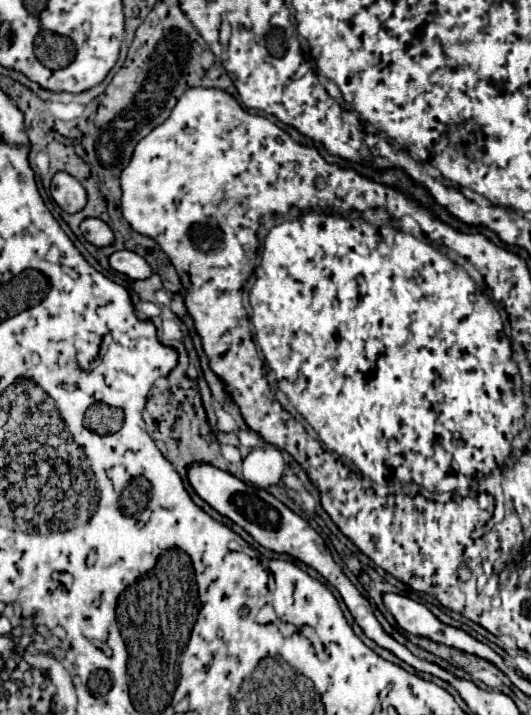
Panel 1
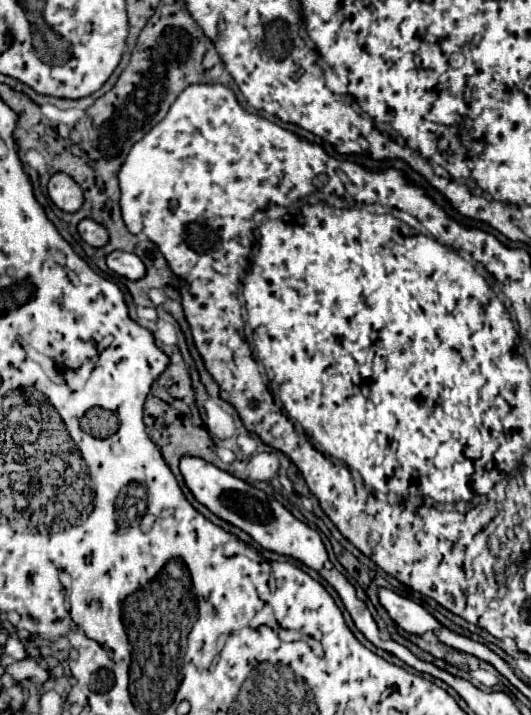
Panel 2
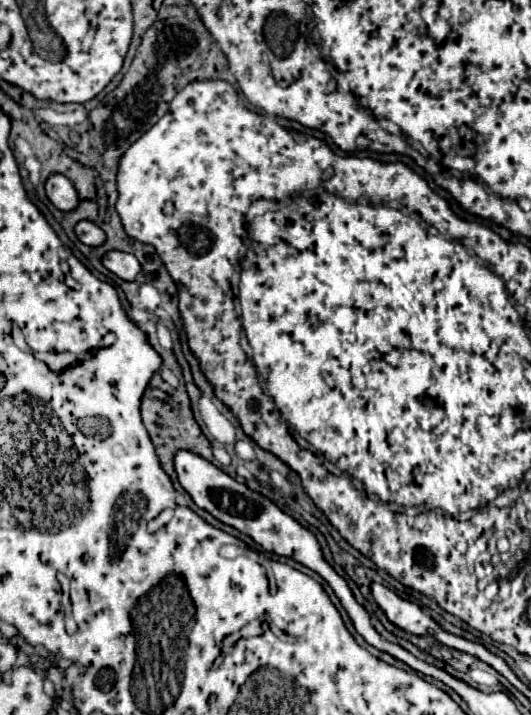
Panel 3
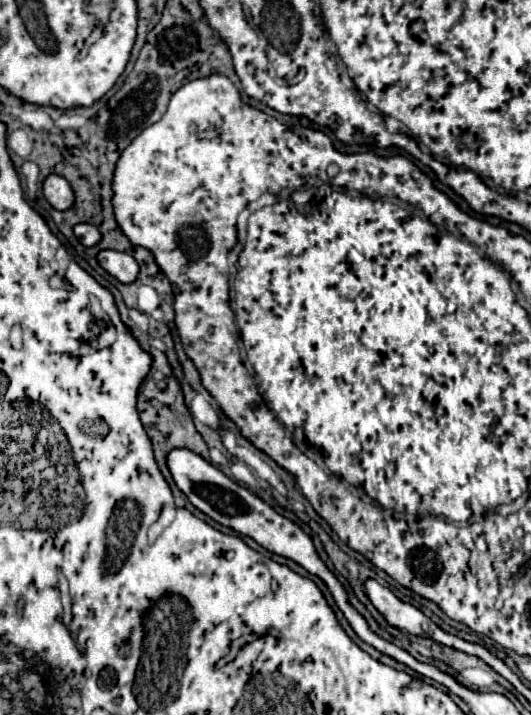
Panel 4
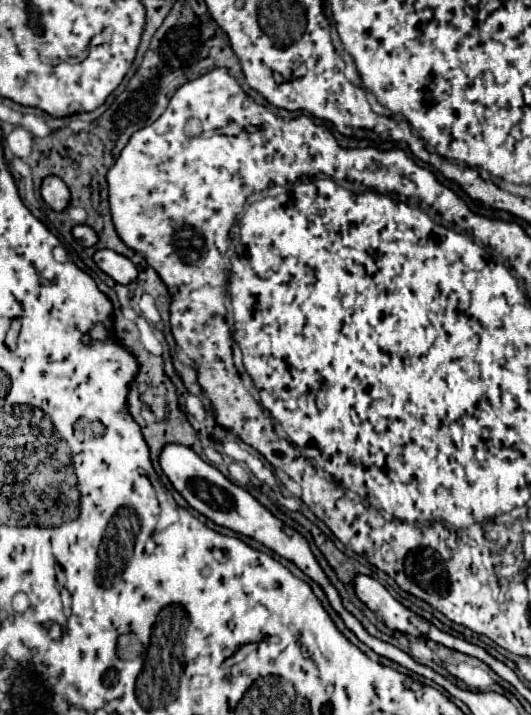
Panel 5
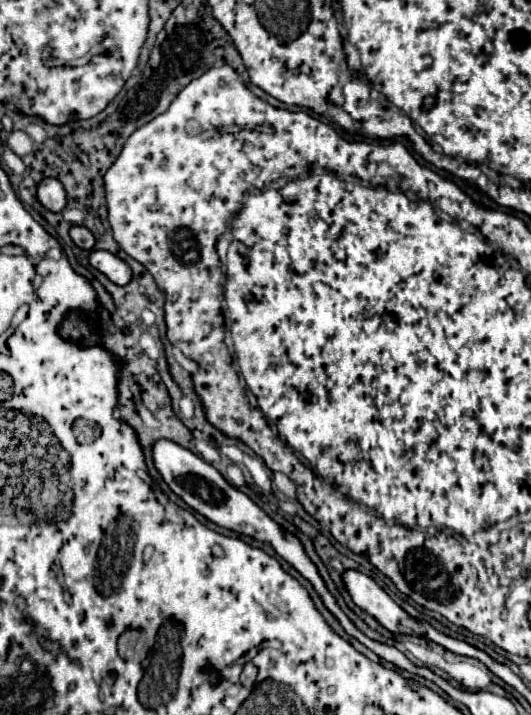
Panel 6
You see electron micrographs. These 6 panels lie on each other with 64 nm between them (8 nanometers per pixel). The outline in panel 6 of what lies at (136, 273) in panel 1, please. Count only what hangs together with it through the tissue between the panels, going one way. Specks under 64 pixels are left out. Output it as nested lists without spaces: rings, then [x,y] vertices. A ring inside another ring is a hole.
[[[92,250],[90,252],[90,264],[96,270],[100,270],[110,282],[114,282],[118,286],[128,284],[132,278],[132,270],[128,268],[128,264],[106,250]]]

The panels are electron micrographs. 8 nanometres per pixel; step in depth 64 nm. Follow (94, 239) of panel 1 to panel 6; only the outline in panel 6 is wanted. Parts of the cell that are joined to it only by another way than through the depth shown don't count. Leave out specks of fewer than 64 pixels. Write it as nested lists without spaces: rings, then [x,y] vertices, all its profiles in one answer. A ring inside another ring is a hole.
[[[72,226],[70,238],[80,250],[92,250],[94,248],[94,236],[86,226]]]

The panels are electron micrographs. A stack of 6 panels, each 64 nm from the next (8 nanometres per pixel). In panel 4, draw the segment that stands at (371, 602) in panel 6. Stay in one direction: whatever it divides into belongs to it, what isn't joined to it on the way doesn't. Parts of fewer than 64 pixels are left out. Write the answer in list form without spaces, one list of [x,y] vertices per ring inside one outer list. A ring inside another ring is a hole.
[[[368,578],[362,584],[368,600],[374,604],[374,608],[386,618],[388,624],[394,628],[414,634],[414,636],[430,636],[432,622],[412,604],[404,604],[398,598],[392,598],[392,592],[384,586],[380,586],[376,580]]]

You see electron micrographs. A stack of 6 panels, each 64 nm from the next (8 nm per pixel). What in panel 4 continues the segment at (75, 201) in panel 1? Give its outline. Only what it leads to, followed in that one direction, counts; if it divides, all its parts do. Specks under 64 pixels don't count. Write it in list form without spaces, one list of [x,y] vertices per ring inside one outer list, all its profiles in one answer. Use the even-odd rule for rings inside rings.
[[[50,174],[44,180],[44,198],[56,210],[68,210],[74,204],[74,192],[70,184],[58,174]]]

